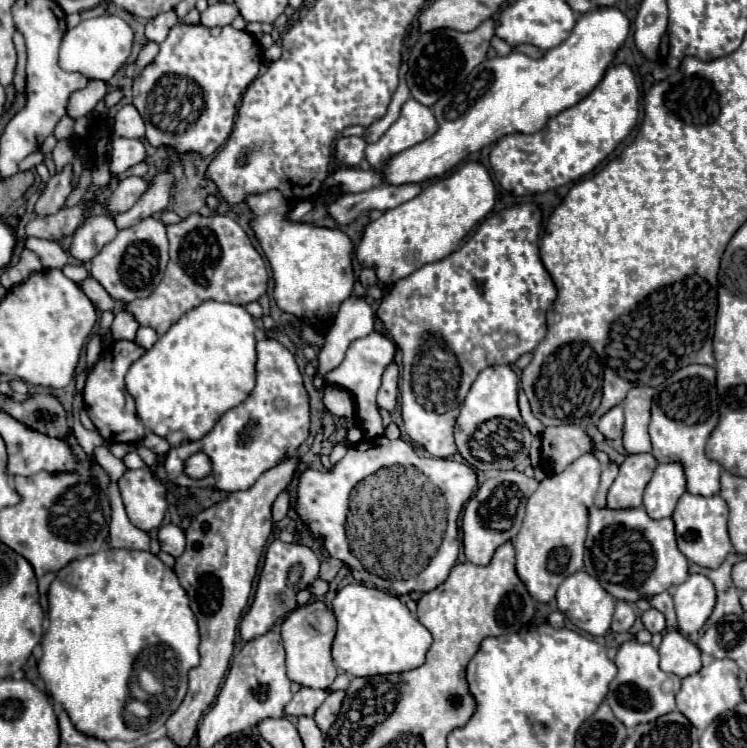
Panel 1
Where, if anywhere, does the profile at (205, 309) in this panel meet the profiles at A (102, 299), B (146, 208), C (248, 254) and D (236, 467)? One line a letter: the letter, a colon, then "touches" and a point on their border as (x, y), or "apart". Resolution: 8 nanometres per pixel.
A: apart
B: apart
C: touches (200, 304)
D: touches (229, 408)

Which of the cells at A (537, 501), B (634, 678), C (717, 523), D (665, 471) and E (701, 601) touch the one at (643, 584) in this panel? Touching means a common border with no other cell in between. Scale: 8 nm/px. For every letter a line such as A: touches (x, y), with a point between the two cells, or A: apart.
A: touches (586, 536)
B: apart
C: touches (676, 541)
D: touches (654, 518)
E: touches (680, 583)

